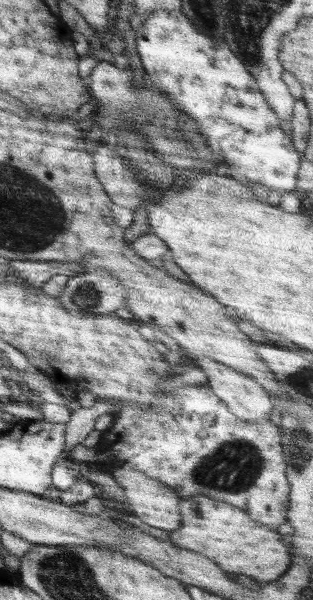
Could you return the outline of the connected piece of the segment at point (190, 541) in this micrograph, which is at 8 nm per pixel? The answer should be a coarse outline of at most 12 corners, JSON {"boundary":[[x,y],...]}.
{"boundary":[[181,498],[174,546],[261,584],[291,565],[285,537],[244,510]]}

